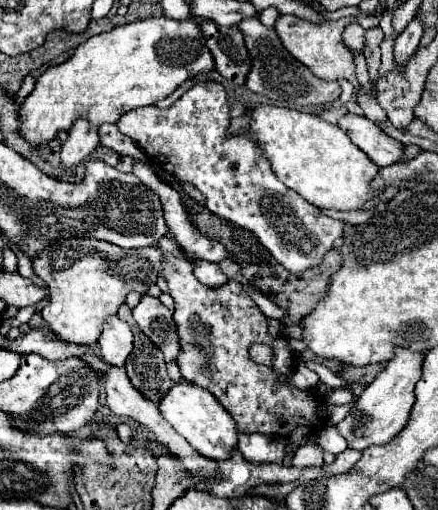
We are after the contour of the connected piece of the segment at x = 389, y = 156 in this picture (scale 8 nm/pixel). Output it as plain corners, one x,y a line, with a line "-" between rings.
343,115
337,125
347,133
347,137
363,151
367,157
379,165
387,167
401,159
403,145
395,139
391,139
387,133
383,133
373,121
369,121
363,115

